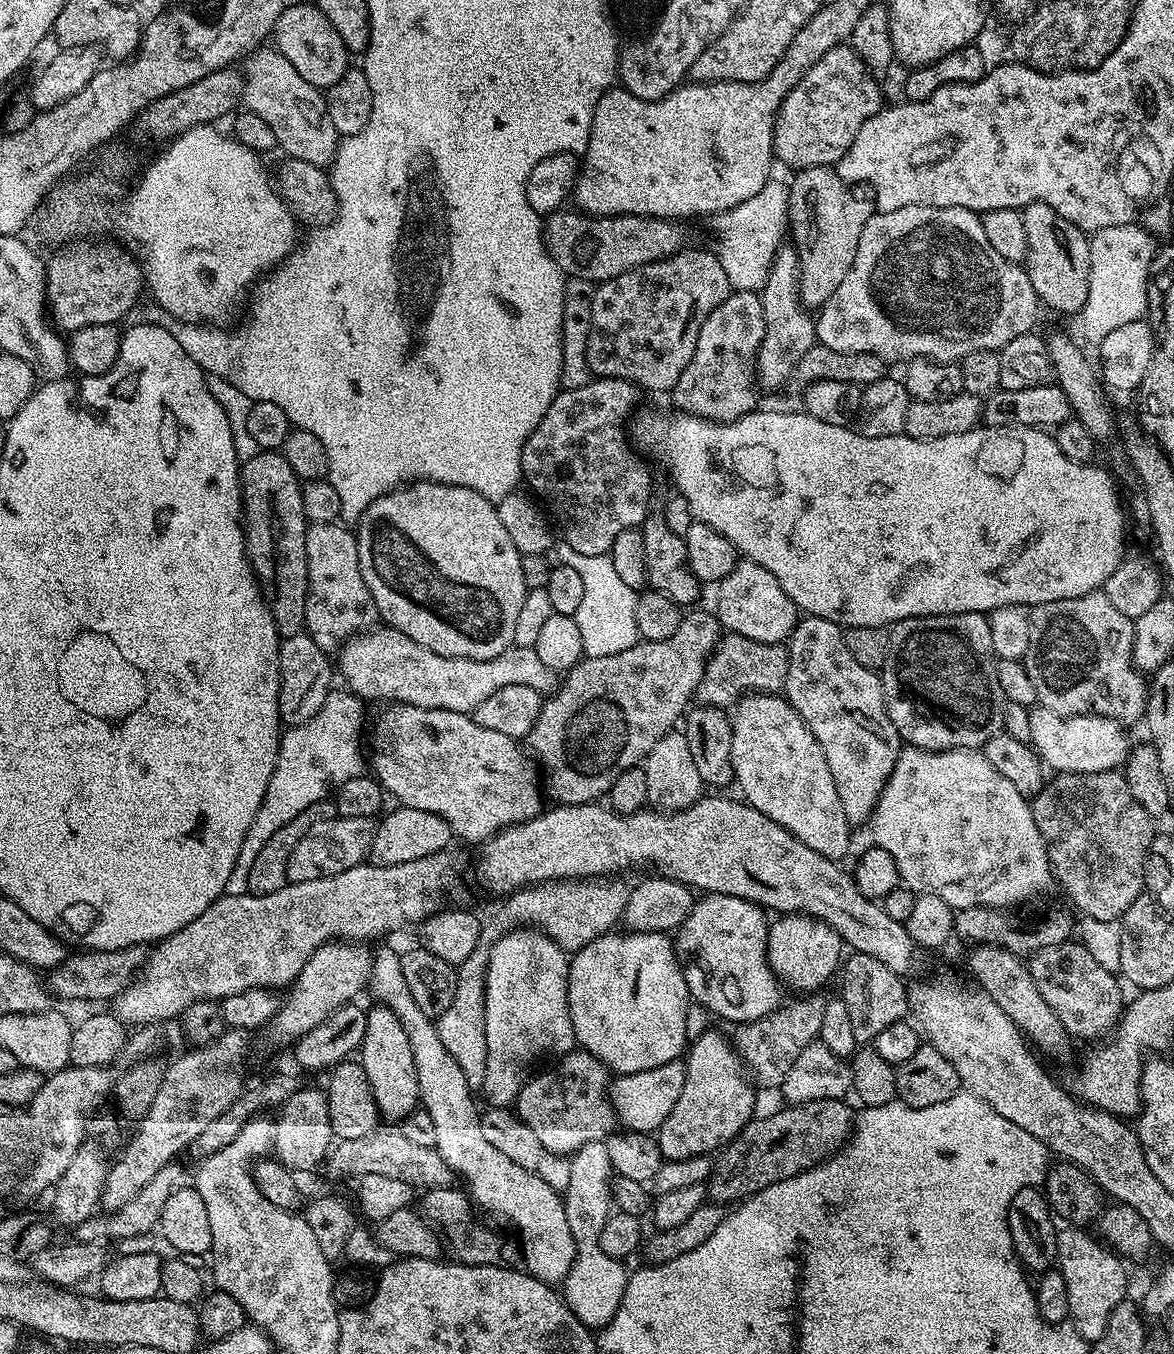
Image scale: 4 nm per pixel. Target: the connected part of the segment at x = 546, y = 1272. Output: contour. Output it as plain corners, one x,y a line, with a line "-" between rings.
392,948
375,949
372,957
372,973
367,991
377,1005
388,1008
402,1022
406,1038
410,1038
410,1050
414,1053
414,1070
418,1074
420,1104
434,1122
434,1134
438,1138
435,1150
446,1166
457,1177
464,1179
473,1205
492,1216
501,1216
516,1227
520,1235
520,1248
524,1251
523,1271
529,1272
546,1284
559,1285
576,1261
576,1243
570,1226
566,1223
566,1210
559,1191
556,1192
540,1177
540,1174
510,1162
502,1150
498,1150
486,1138
480,1121
481,1109
476,1108
474,1089
466,1082
462,1068
450,1058
446,1046
438,1038
436,1020
422,1014
418,1002
410,995
410,986
402,978
401,953

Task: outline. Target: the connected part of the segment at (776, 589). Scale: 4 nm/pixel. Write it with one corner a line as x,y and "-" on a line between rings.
737,559
734,570
715,585
716,608
714,615
721,629
750,638
763,644
784,644
796,628
798,609
796,603
778,586
778,578
753,560

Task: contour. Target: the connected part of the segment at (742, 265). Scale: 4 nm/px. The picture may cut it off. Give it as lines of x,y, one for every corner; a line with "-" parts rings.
769,179
768,184
754,194
754,198
746,198
746,202
711,217
710,224
716,231
714,251
735,291
759,293
766,286
774,254
785,243
789,227
788,184
776,179

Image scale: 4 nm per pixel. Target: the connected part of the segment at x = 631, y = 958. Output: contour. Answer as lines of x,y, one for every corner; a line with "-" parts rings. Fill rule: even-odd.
627,930
621,933
621,936
599,936
571,957
568,965
568,1001
577,1045
601,1060
609,1073
629,1076
654,1070
654,1066
666,1066
666,1062
685,1055
689,1043
686,1014
690,997
677,949
665,933

